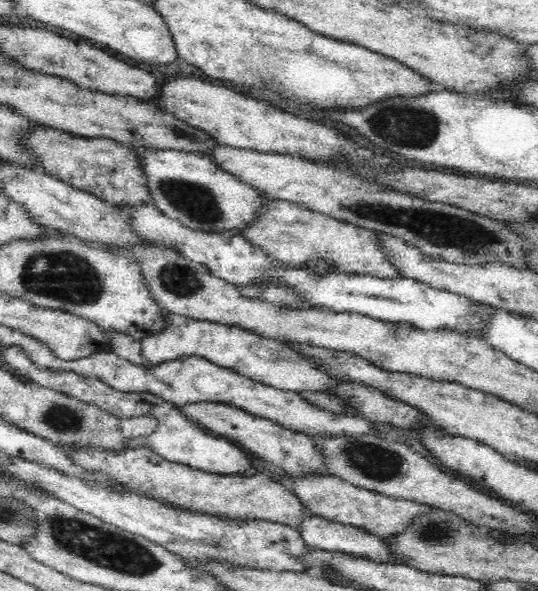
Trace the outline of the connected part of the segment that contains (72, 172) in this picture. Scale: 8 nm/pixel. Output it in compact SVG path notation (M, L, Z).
M41 127L28 139L28 148L40 156L45 173L56 176L75 188L100 197L102 200L132 210L139 206L155 205L144 164L133 146L117 142L110 137L84 138Z

